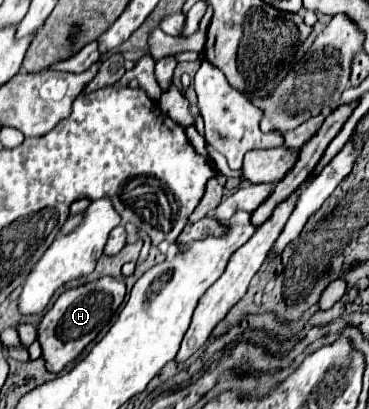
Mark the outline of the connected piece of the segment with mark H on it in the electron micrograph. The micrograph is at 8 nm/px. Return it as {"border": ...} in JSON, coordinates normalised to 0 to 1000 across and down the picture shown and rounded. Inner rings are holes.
{"border":[[[279,677],[214,707],[176,711],[149,736],[149,746],[122,765],[122,775],[100,800],[127,902],[144,912],[160,912],[187,888],[198,888],[225,863],[225,853],[274,814],[274,804],[306,785],[333,731],[339,731],[339,687],[312,677]]]}

